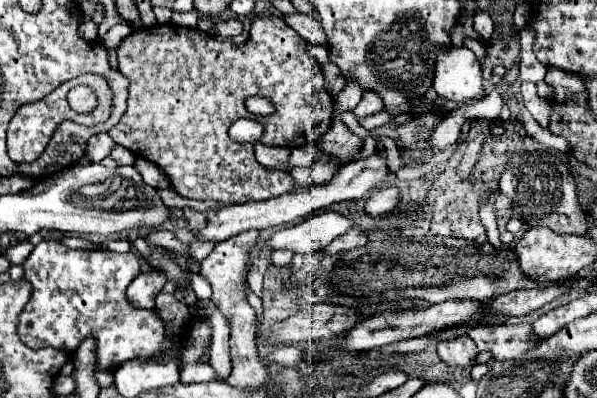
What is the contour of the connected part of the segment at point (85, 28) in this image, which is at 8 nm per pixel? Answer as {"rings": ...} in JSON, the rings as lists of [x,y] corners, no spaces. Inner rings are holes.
{"rings":[[[82,19],[80,27],[78,27],[78,33],[86,41],[96,41],[98,39],[98,25],[92,19]]]}

